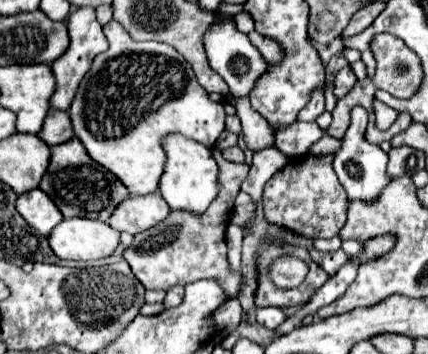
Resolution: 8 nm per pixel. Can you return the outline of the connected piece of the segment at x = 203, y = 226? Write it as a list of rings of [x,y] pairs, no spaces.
[[[215,155],[219,165],[219,177],[221,181],[221,193],[217,195],[217,201],[209,205],[209,209],[201,215],[189,213],[189,211],[173,211],[161,225],[147,229],[143,233],[137,233],[133,237],[131,247],[123,251],[125,261],[133,269],[135,277],[145,285],[145,289],[171,289],[175,285],[187,285],[195,279],[213,279],[225,289],[227,299],[237,297],[241,273],[229,269],[227,261],[227,245],[225,245],[225,229],[229,225],[229,215],[233,209],[233,201],[239,193],[239,185],[249,173],[247,163],[231,163],[225,161],[221,155]]]

